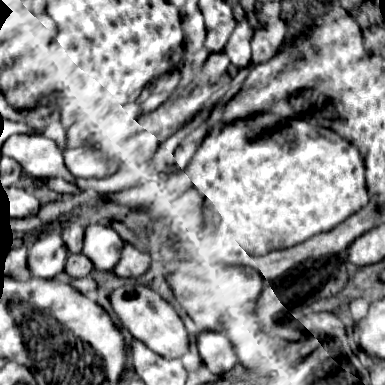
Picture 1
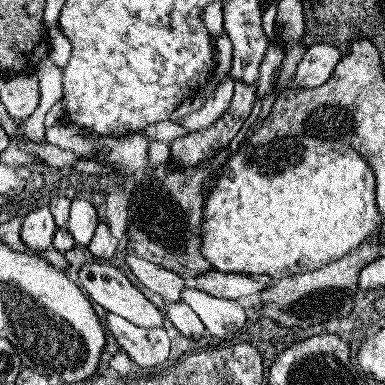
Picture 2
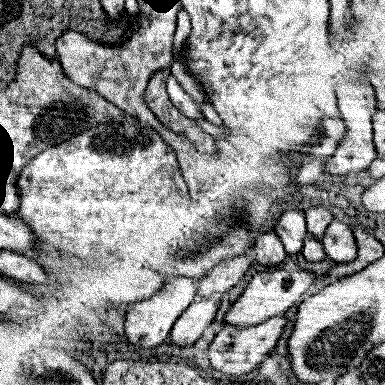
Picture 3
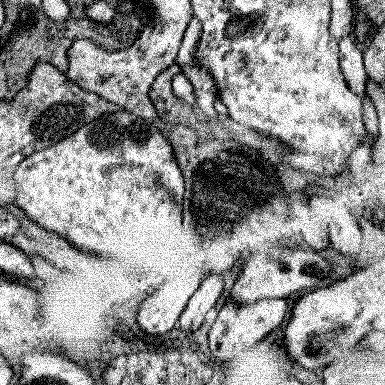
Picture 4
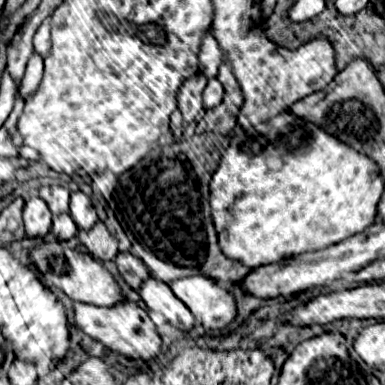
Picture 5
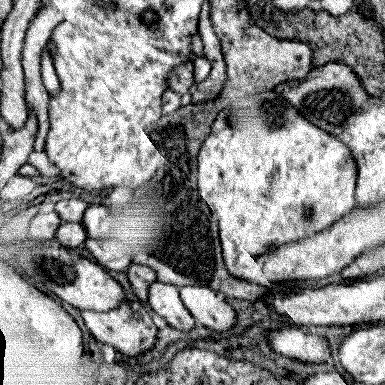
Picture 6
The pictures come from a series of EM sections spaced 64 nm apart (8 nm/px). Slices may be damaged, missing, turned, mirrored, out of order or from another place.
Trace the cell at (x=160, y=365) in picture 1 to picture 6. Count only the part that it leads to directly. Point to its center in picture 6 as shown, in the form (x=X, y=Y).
(x=130, y=330)

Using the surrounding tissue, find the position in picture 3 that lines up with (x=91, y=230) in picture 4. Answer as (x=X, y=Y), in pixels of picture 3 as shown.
(x=96, y=228)

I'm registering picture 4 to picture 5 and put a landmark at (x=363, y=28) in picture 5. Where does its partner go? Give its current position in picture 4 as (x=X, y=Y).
(x=45, y=40)

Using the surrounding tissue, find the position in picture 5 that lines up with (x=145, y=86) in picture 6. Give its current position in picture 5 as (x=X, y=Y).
(x=153, y=103)

